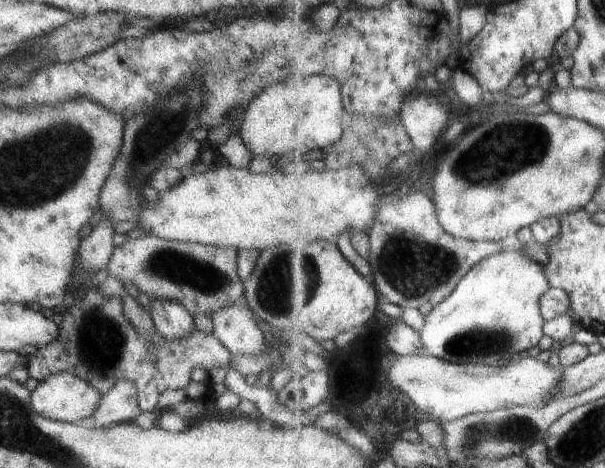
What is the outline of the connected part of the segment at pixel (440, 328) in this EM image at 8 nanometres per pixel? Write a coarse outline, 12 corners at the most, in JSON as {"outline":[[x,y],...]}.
{"outline":[[489,256],[427,316],[427,354],[502,364],[546,335],[545,264]]}

